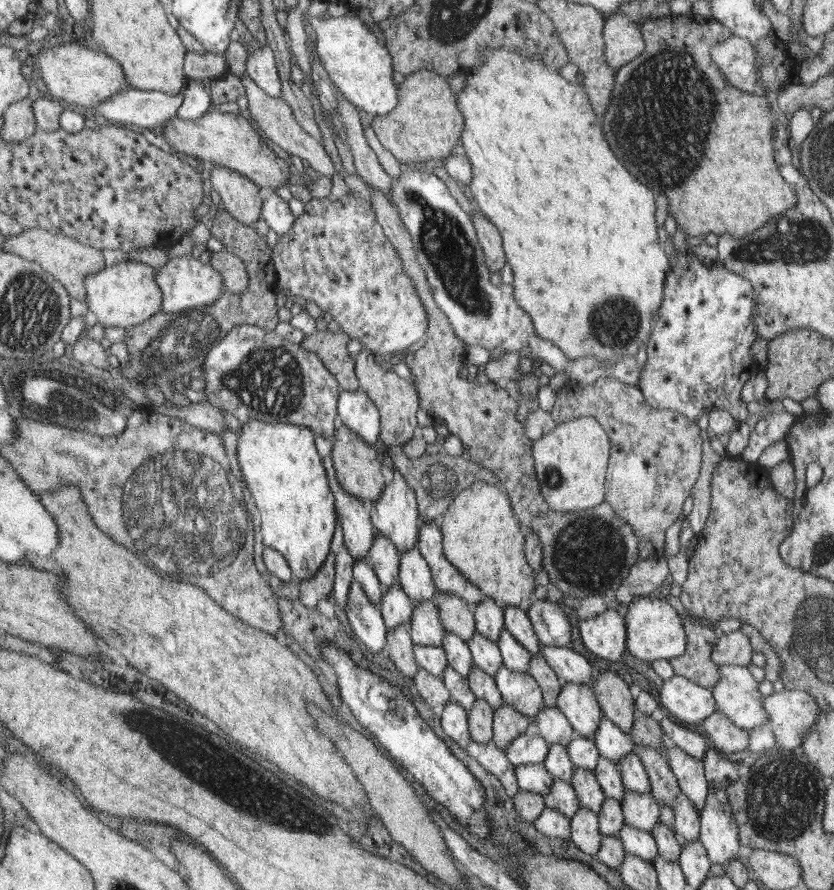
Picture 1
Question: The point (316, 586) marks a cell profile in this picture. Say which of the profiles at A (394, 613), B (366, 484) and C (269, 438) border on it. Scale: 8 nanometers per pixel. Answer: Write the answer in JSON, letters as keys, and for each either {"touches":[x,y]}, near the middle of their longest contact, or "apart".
{"A":"apart","B":"apart","C":{"touches":[316,570]}}

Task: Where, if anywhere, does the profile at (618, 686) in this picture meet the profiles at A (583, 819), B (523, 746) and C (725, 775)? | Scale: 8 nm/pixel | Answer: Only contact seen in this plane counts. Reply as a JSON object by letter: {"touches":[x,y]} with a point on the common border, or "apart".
{"A":"apart","B":"apart","C":"apart"}

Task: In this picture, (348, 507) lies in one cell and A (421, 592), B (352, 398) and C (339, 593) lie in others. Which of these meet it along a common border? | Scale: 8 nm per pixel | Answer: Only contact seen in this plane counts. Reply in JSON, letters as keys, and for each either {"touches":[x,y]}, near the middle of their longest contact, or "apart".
{"A":"apart","B":"apart","C":{"touches":[349,554]}}

